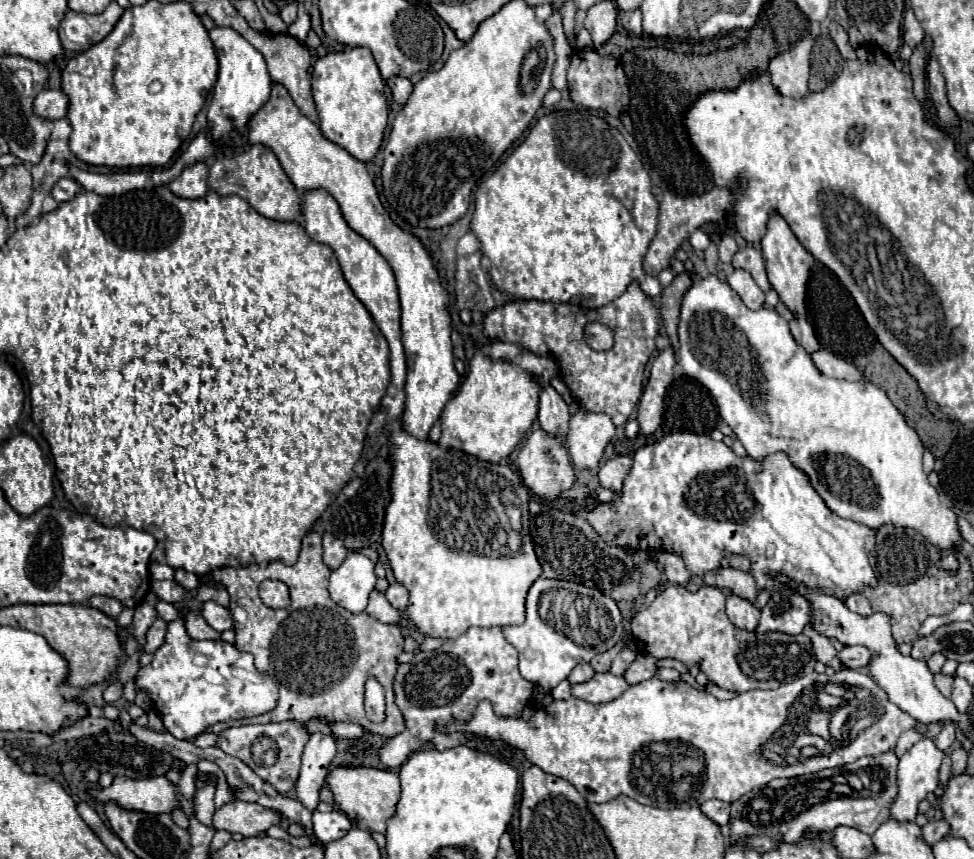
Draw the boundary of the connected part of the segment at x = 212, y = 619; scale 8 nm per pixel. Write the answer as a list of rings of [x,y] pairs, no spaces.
[[[204,602],[202,614],[204,614],[206,622],[208,622],[214,630],[218,630],[218,632],[230,630],[230,628],[234,626],[234,620],[232,620],[232,614],[228,612],[228,608],[218,606],[216,602]]]

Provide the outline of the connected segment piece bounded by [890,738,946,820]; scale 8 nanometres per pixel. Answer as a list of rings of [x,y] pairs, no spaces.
[[[922,738],[920,742],[916,742],[902,758],[898,764],[898,798],[894,802],[892,816],[896,820],[914,820],[916,812],[918,812],[918,802],[926,798],[928,792],[934,792],[934,788],[938,786],[938,770],[940,764],[944,760],[946,752],[940,750],[932,738]]]

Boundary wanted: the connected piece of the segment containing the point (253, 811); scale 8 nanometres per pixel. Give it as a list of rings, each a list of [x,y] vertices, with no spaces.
[[[234,800],[230,804],[224,804],[220,810],[216,810],[214,828],[240,832],[242,836],[258,836],[266,832],[270,826],[278,826],[280,820],[282,816],[276,810],[264,808],[260,804]]]

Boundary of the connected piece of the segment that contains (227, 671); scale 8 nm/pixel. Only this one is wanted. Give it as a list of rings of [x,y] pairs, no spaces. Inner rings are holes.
[[[178,620],[168,622],[168,634],[166,642],[156,650],[154,660],[138,670],[136,686],[144,688],[148,696],[154,702],[154,708],[162,716],[164,728],[180,738],[180,740],[192,740],[198,734],[202,734],[206,728],[214,726],[216,722],[228,722],[228,720],[240,720],[240,718],[252,718],[270,712],[276,708],[276,682],[266,672],[258,672],[254,666],[254,658],[246,652],[240,652],[234,648],[234,644],[222,642],[222,640],[190,640],[186,634],[184,624],[178,626]],[[204,654],[210,662],[204,666],[196,666],[193,660],[196,656]]]

